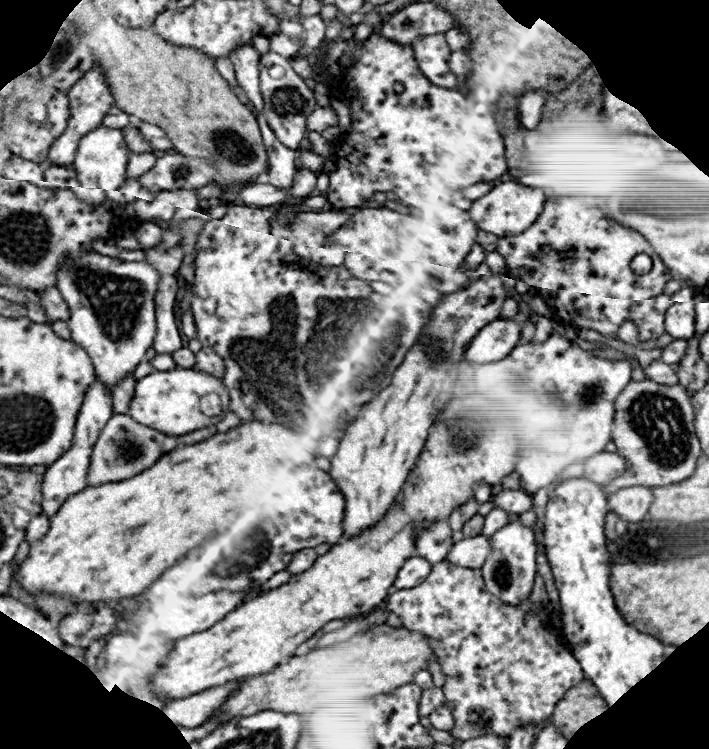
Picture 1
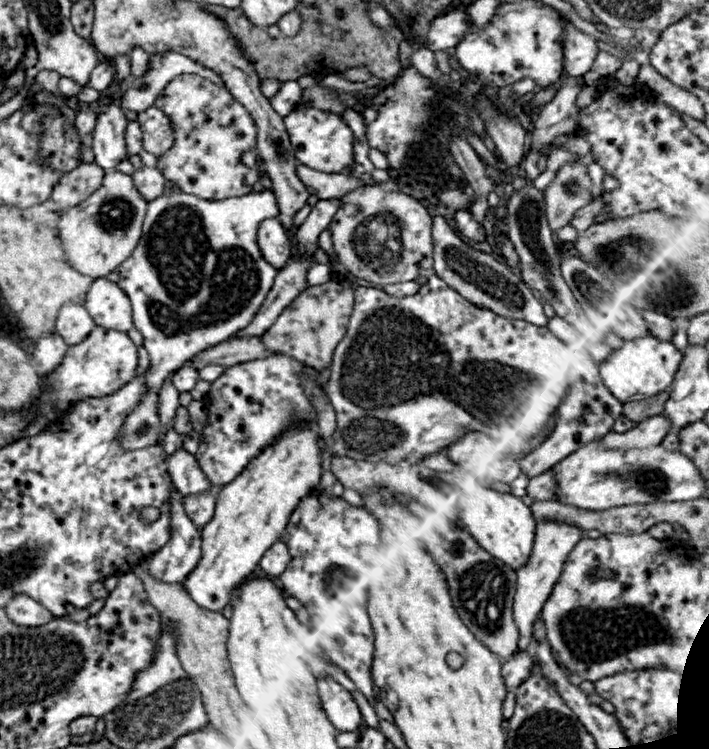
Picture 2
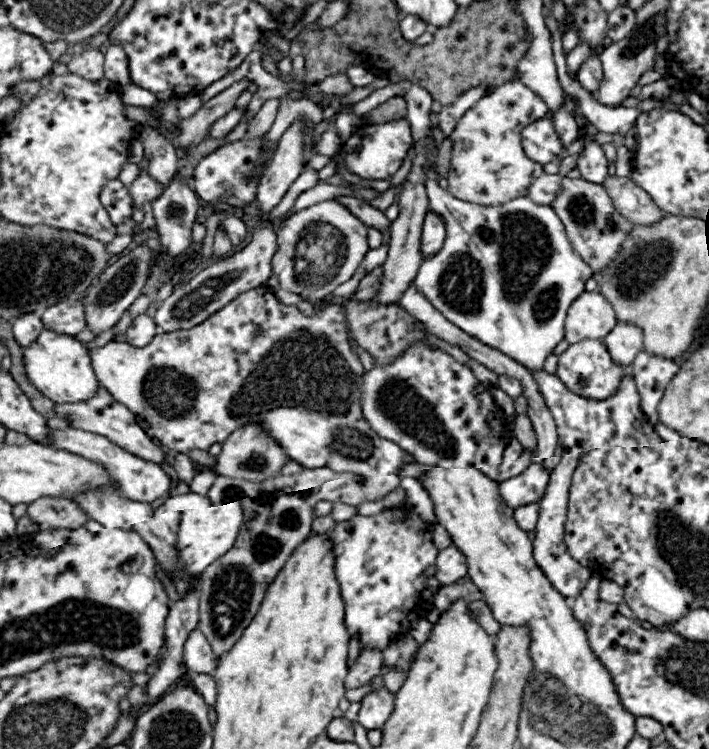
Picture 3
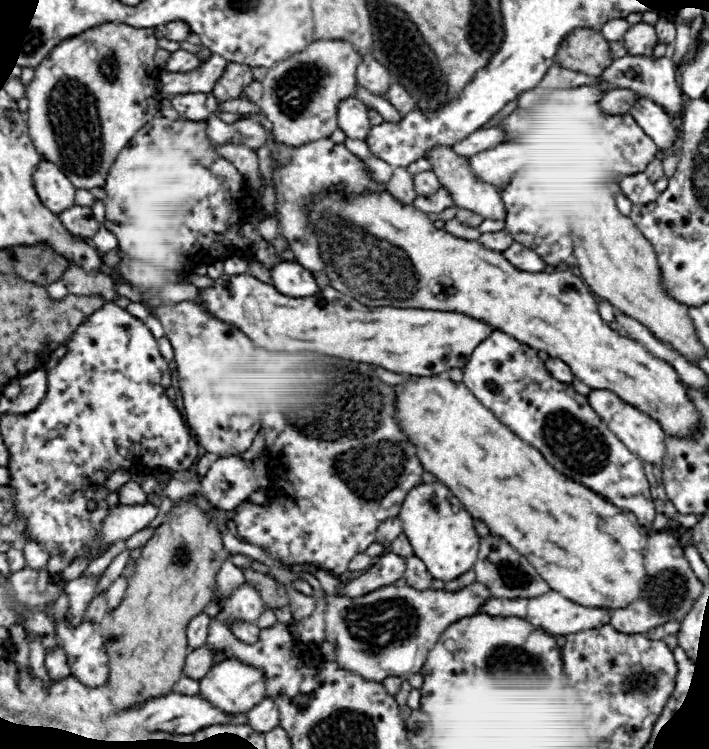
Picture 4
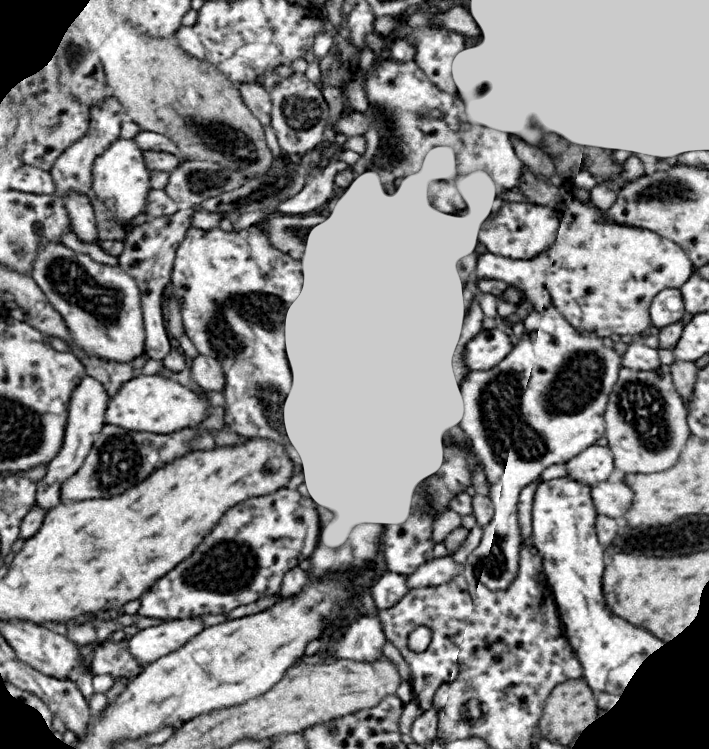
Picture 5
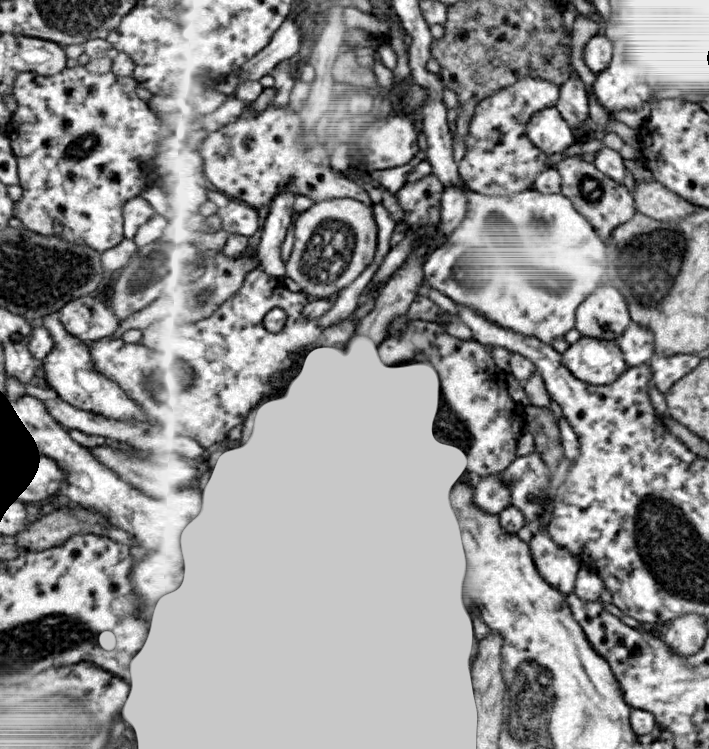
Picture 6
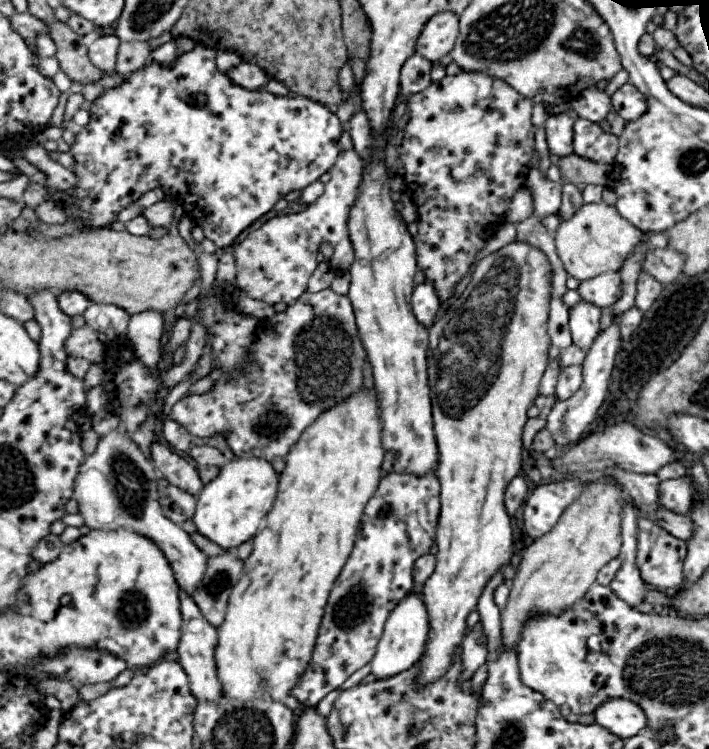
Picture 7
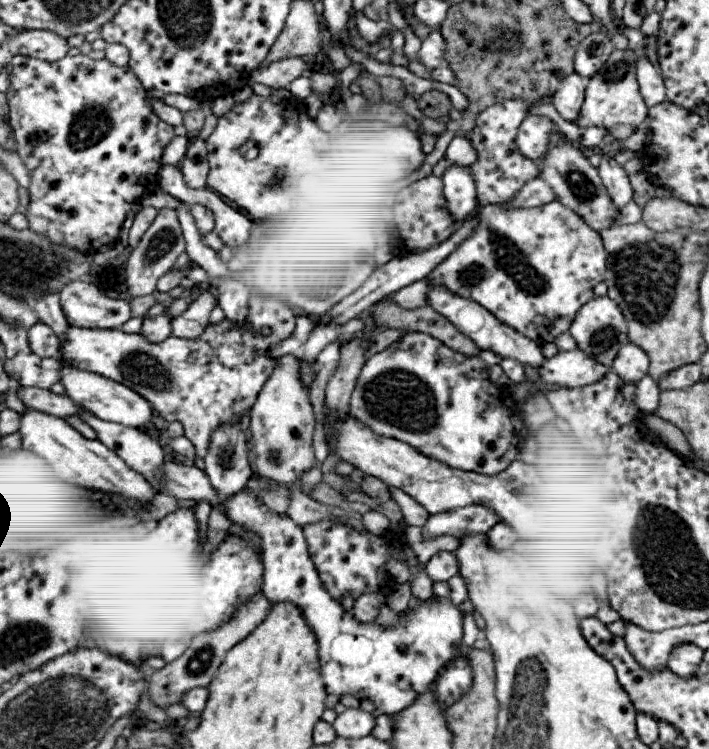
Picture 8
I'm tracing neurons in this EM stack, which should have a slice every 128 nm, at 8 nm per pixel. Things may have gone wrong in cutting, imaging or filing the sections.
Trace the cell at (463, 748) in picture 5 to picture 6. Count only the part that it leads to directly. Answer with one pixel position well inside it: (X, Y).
(686, 636)

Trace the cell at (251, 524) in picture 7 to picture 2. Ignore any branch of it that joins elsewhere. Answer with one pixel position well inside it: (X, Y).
(501, 525)

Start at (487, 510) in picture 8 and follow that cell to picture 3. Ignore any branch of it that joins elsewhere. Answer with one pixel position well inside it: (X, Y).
(529, 488)

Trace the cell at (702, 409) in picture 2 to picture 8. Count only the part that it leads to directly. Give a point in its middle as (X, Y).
(78, 462)

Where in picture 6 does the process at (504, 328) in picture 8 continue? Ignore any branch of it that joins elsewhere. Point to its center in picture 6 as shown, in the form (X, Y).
(642, 511)

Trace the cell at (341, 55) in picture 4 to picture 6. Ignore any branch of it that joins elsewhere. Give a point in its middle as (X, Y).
(606, 204)

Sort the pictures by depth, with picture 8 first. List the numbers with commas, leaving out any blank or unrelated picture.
8, 6, 3, 2, 5, 1, 4, 7

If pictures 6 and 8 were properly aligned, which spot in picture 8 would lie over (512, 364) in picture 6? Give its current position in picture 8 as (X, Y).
(512, 372)

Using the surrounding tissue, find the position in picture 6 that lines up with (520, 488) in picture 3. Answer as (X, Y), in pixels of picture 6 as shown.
(506, 483)

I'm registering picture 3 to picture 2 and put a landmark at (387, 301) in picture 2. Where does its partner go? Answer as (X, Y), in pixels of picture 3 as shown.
(312, 310)

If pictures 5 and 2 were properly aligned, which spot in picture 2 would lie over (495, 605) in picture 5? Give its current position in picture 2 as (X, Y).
(99, 469)

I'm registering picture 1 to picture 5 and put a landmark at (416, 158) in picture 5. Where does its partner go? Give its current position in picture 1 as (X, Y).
(404, 151)

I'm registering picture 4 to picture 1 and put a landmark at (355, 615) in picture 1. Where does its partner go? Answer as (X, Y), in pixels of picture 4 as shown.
(588, 299)

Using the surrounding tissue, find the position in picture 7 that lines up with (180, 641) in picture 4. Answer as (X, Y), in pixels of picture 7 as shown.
(47, 291)

